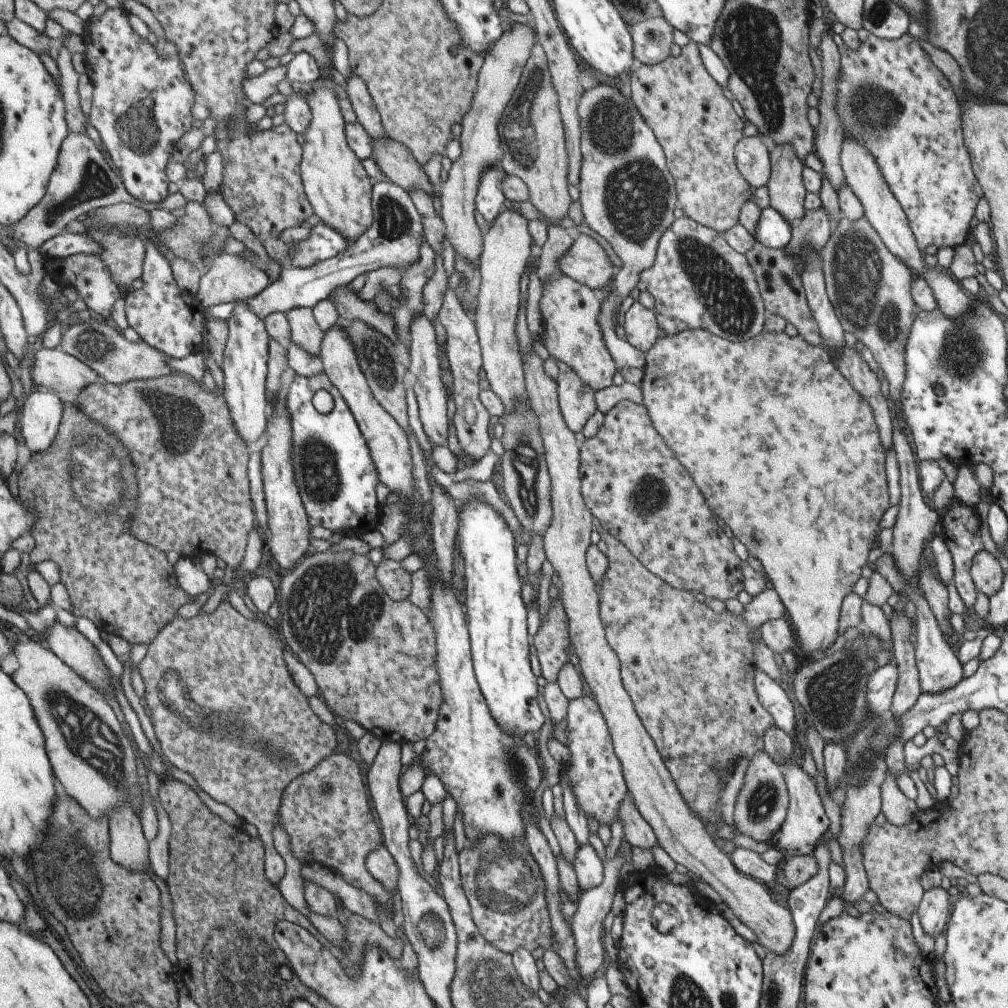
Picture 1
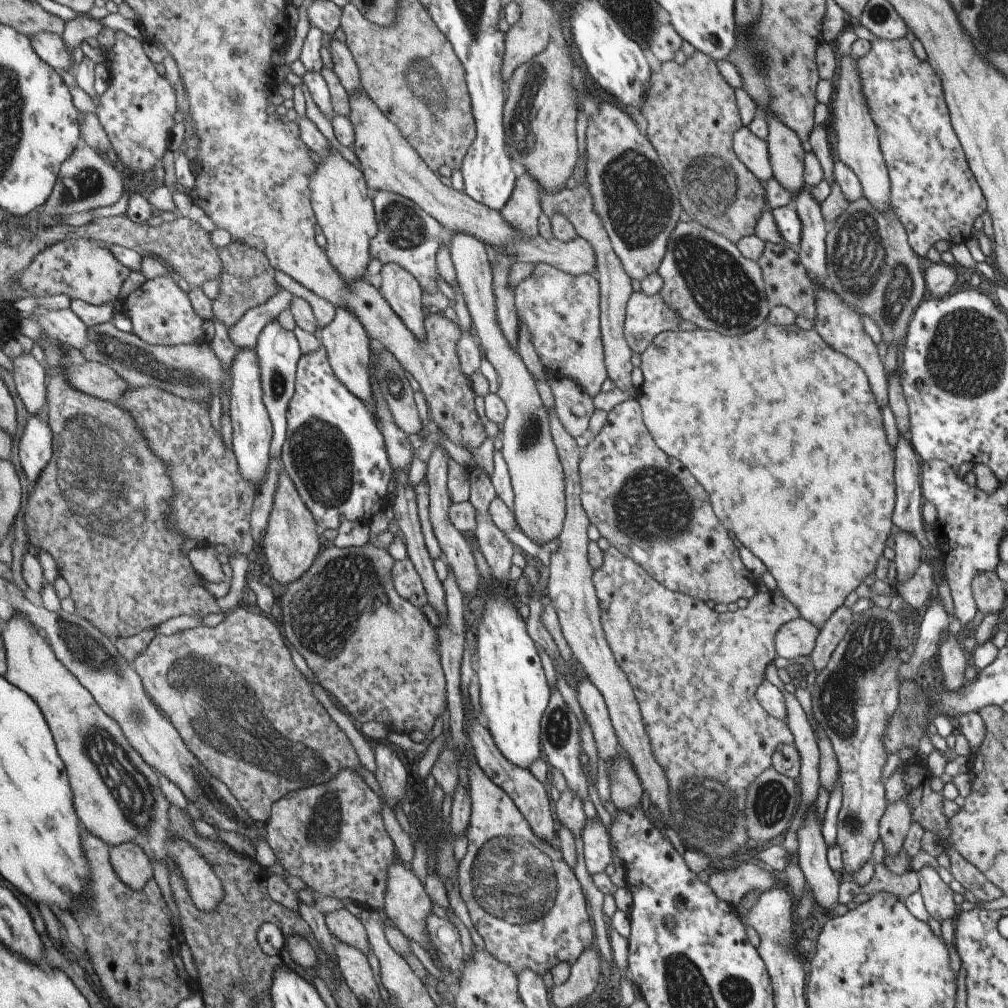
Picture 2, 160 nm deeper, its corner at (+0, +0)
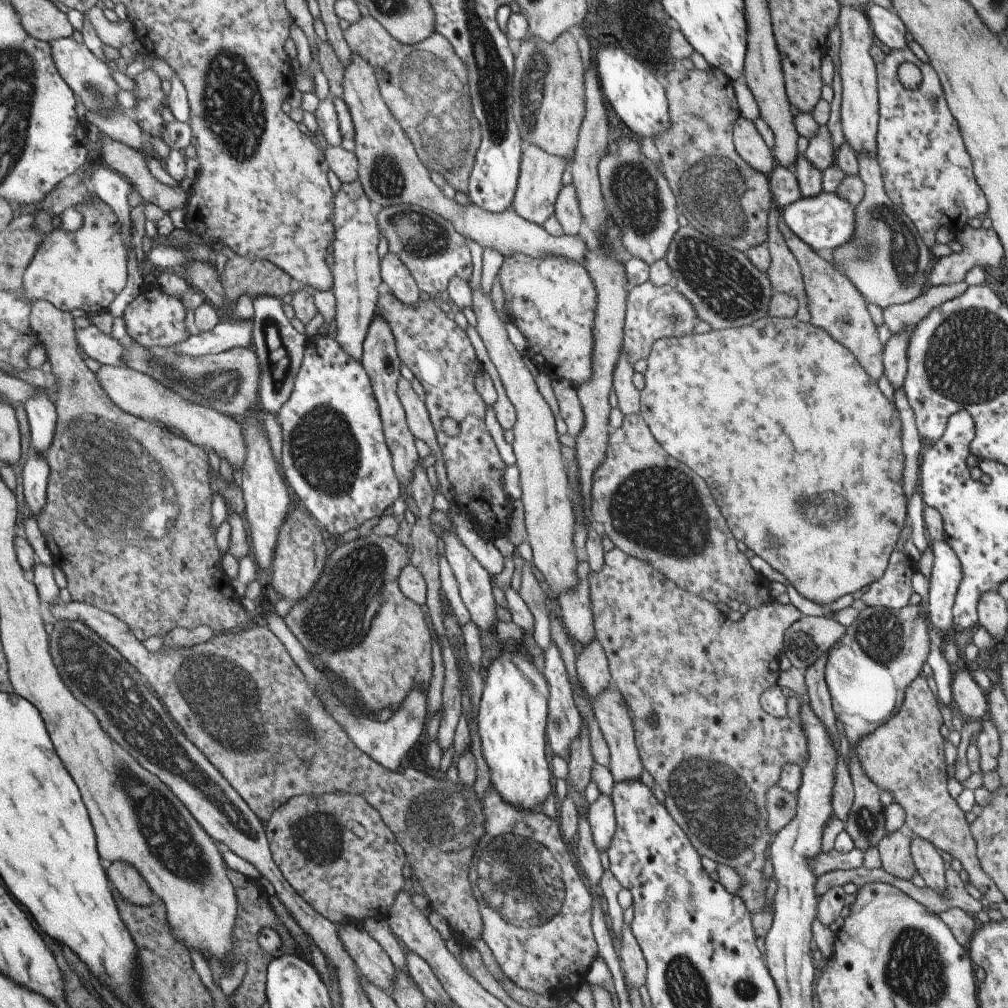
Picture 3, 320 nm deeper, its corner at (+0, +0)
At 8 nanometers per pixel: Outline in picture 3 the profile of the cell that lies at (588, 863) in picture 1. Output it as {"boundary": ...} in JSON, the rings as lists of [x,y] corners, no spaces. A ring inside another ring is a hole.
{"boundary":[[[601,795],[588,804],[586,813],[591,836],[597,849],[603,849],[606,852],[607,845],[614,833],[614,808],[611,797]]]}

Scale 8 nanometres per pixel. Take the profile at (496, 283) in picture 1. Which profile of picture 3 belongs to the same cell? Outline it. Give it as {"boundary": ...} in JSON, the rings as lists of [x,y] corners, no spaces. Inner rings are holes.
{"boundary":[[[535,143],[524,144],[511,209],[527,222],[541,227],[554,214],[555,199],[562,187],[561,174],[567,170],[569,164],[567,157],[550,155]]]}

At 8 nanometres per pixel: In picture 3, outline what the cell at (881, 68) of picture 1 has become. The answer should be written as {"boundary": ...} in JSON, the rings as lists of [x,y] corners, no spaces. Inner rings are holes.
{"boundary":[[[906,46],[890,51],[876,68],[878,94],[878,127],[876,128],[876,159],[885,194],[898,206],[918,230],[930,250],[935,228],[945,226],[956,234],[969,218],[986,214],[983,192],[977,186],[971,158],[965,152],[957,122],[949,114],[939,79],[929,64],[923,64]],[[911,62],[921,68],[921,86],[906,89],[897,80],[897,66]]]}

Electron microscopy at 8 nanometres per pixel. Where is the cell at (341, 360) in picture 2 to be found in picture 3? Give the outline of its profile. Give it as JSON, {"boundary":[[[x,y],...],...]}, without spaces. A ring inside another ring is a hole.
{"boundary":[[[351,181],[341,184],[341,189],[334,194],[332,210],[333,266],[331,266],[332,286],[330,291],[336,300],[334,339],[347,354],[360,362],[362,342],[368,326],[376,312],[378,299],[377,286],[380,279],[380,259],[377,255],[378,229],[372,204],[363,192],[360,182]]]}

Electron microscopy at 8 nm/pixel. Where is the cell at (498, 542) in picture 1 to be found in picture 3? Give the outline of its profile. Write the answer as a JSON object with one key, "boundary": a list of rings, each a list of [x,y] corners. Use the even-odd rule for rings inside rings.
{"boundary":[[[504,646],[501,656],[493,660],[487,670],[487,678],[483,681],[483,689],[477,708],[477,734],[480,740],[481,756],[487,765],[490,786],[513,809],[520,811],[537,810],[539,812],[543,800],[551,794],[549,771],[545,760],[544,728],[548,716],[546,702],[548,686],[542,674],[518,646]]]}

